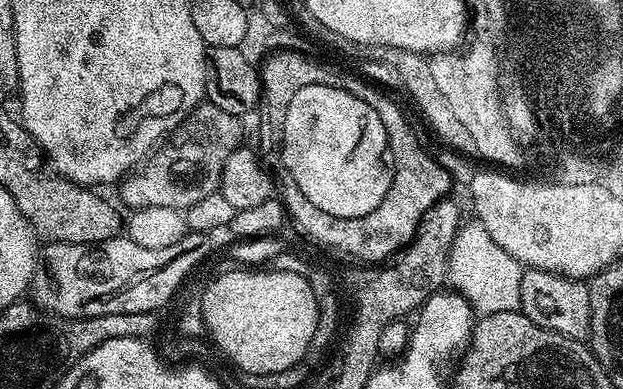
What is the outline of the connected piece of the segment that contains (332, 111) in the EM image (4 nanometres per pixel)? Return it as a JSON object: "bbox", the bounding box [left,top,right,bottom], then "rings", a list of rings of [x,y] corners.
{"bbox":[279,85,393,218],"rings":[[[311,85],[304,86],[289,100],[285,123],[279,133],[281,160],[284,171],[295,178],[295,186],[319,210],[335,218],[359,218],[371,214],[387,194],[393,181],[393,173],[387,162],[387,141],[383,122],[375,110],[343,87]]]}

